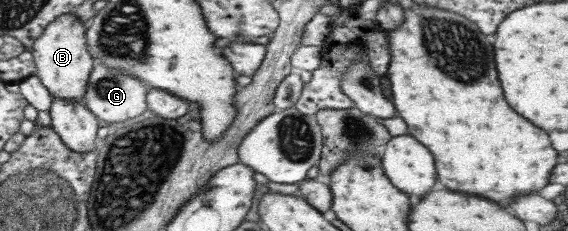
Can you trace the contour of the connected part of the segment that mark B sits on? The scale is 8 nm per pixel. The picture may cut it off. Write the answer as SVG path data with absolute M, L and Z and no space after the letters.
M59 16L46 28L35 43L36 75L50 90L53 98L84 102L95 69L94 56L90 51L88 27L77 16Z

